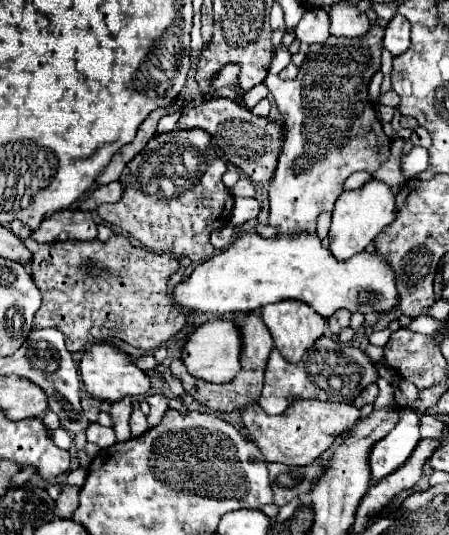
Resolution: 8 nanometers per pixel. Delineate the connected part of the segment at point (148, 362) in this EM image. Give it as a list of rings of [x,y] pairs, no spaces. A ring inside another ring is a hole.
[[[148,353],[148,355],[140,355],[140,357],[132,357],[132,355],[128,355],[130,359],[134,359],[134,363],[138,365],[138,367],[142,367],[142,369],[156,369],[156,371],[162,371],[162,365],[158,365],[156,363],[156,359],[154,359],[154,355],[152,353]]]

